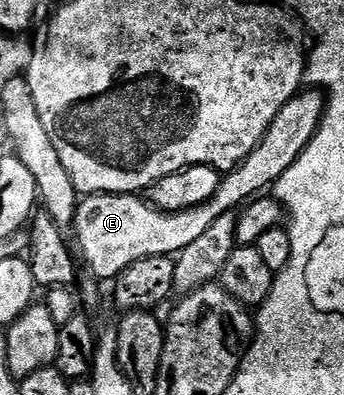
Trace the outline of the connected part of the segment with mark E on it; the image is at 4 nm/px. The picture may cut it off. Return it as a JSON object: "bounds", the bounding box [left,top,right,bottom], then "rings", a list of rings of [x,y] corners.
{"bounds":[73,87,326,279],"rings":[[[307,87],[296,93],[293,99],[289,99],[289,103],[285,103],[285,107],[281,107],[281,111],[277,111],[277,119],[269,123],[269,131],[265,131],[261,143],[253,147],[251,154],[238,167],[222,174],[217,191],[208,201],[192,209],[168,213],[166,209],[159,209],[152,205],[150,200],[133,193],[92,193],[84,196],[80,200],[79,210],[75,213],[73,222],[75,237],[79,240],[80,250],[78,249],[78,252],[81,257],[81,252],[83,252],[88,267],[93,269],[97,276],[108,277],[108,279],[118,277],[121,271],[125,271],[125,267],[129,267],[129,263],[137,263],[137,259],[149,259],[149,255],[170,257],[179,254],[189,243],[200,238],[221,215],[234,212],[238,207],[260,196],[264,191],[270,190],[275,182],[281,179],[281,175],[285,175],[285,171],[289,171],[289,167],[297,163],[301,151],[309,147],[313,135],[317,135],[323,112],[326,110],[326,96],[318,88]]]}

